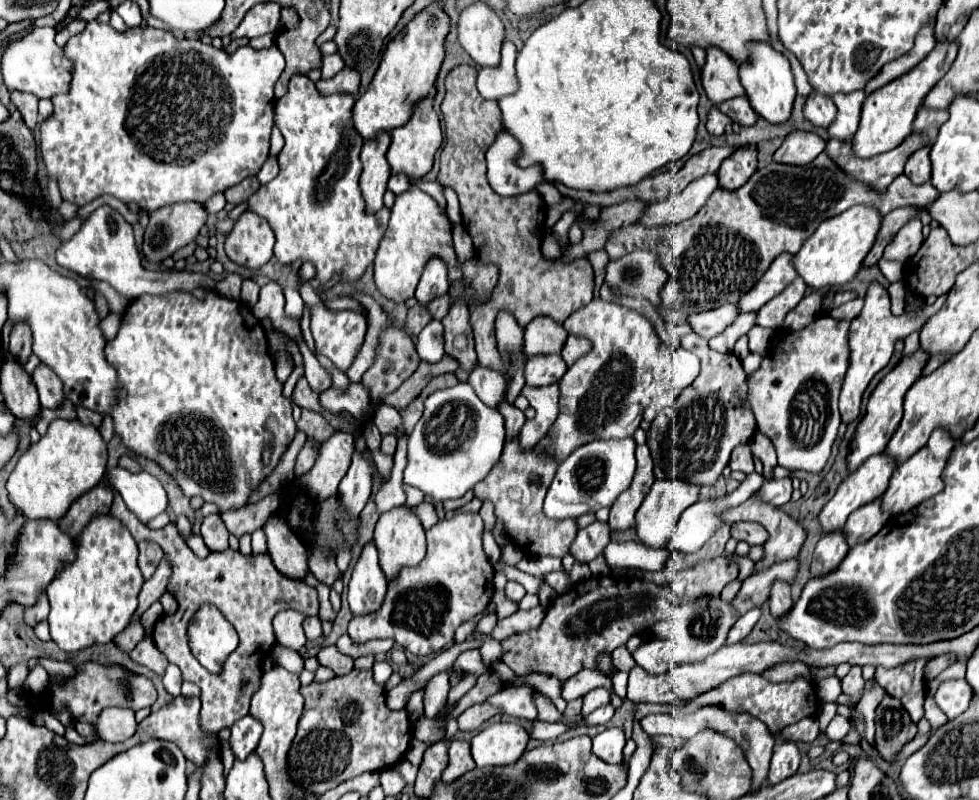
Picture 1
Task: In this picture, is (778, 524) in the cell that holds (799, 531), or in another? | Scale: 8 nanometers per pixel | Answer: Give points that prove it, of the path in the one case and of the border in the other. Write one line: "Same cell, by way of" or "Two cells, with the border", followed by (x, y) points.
Same cell, by way of (789, 525)

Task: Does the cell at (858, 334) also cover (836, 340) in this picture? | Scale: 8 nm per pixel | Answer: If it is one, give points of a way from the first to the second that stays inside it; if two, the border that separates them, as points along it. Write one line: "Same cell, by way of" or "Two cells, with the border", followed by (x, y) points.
Two cells, with the border (841, 420), (838, 401), (840, 391), (843, 385), (843, 380), (846, 376), (847, 368), (849, 367), (850, 350), (848, 345), (848, 335), (850, 323)

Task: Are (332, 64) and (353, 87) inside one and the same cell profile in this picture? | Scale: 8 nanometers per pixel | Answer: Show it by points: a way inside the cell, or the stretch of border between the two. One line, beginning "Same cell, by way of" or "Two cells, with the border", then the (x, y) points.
Two cells, with the border (322, 77), (324, 79), (333, 78), (333, 76), (335, 76), (337, 72), (340, 72), (346, 65)

